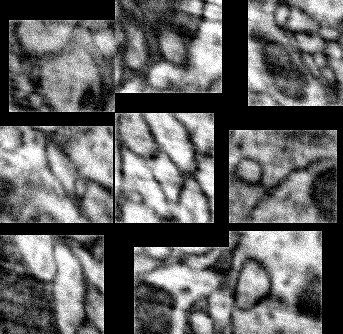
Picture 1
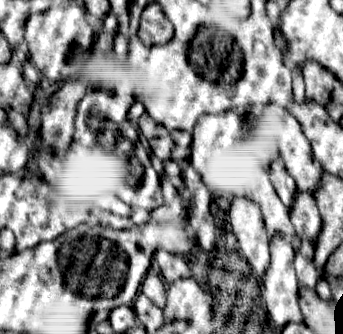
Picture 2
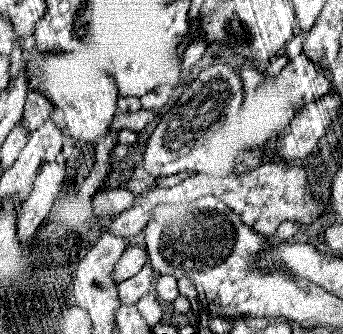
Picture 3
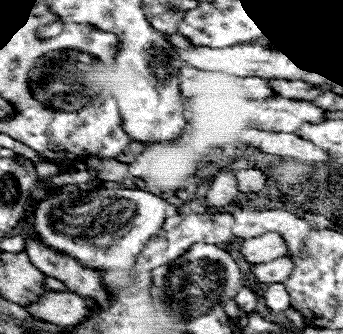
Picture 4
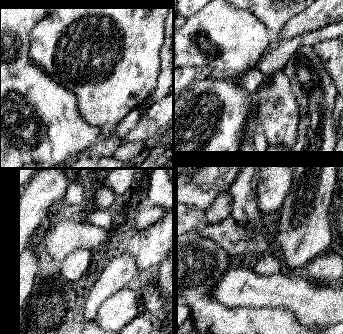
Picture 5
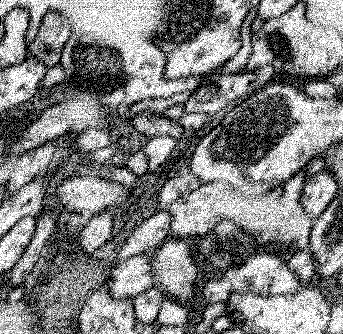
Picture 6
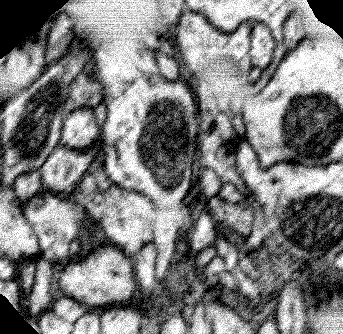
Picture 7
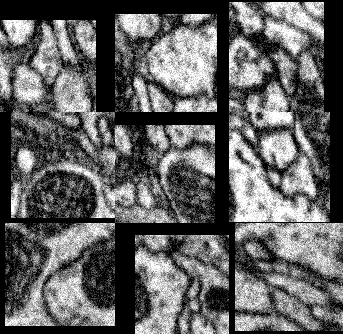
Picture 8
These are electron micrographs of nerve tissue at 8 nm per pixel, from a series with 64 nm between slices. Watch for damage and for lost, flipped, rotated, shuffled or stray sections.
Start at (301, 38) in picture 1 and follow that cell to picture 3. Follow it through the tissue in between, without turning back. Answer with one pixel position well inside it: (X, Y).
(134, 121)

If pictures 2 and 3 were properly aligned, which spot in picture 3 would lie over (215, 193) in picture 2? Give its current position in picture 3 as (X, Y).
(87, 150)

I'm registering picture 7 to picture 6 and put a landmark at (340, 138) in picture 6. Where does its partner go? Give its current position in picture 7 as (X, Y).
(112, 70)

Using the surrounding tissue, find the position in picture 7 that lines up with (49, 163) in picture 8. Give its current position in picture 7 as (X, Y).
(301, 260)

